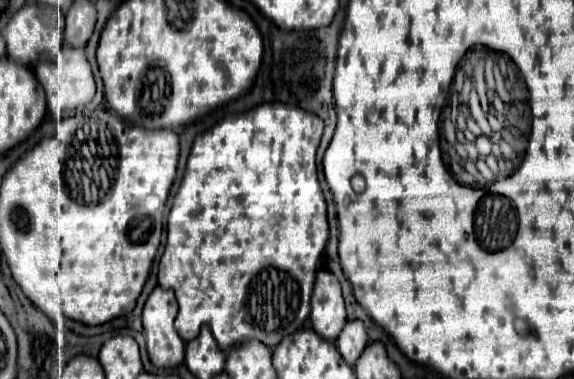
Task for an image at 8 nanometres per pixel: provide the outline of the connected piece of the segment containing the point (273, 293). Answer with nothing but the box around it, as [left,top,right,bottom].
[159,102,329,350]

